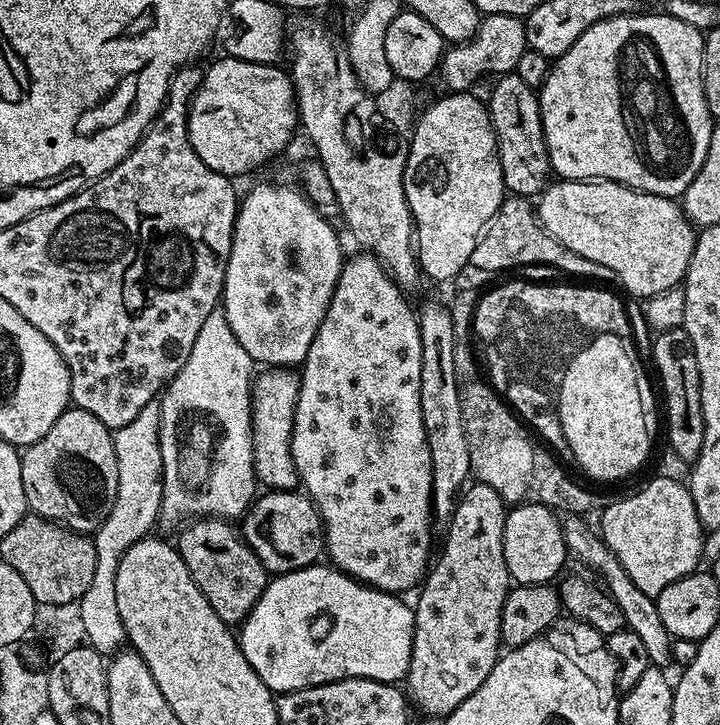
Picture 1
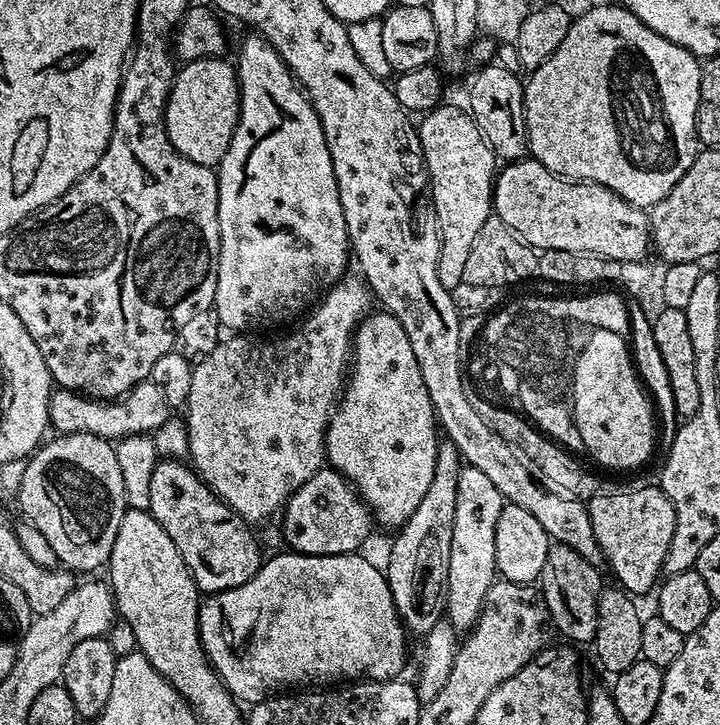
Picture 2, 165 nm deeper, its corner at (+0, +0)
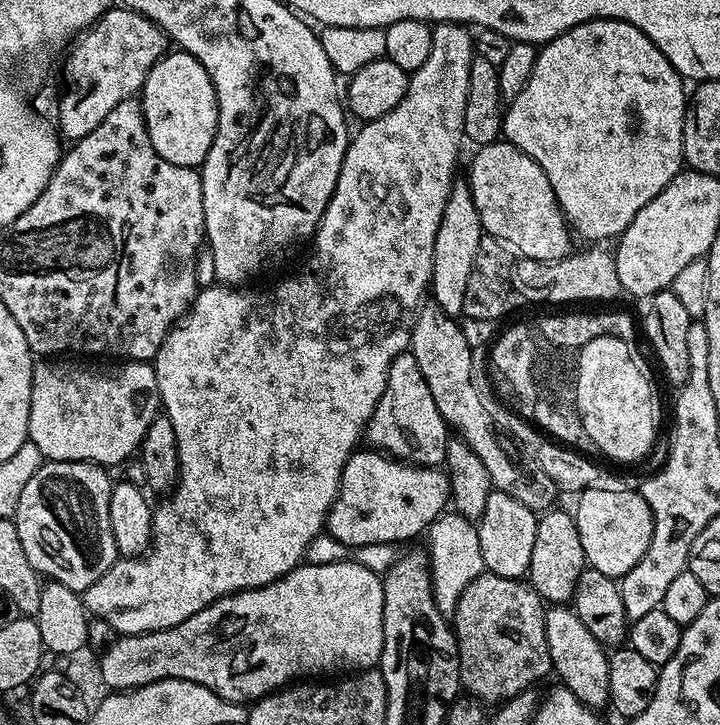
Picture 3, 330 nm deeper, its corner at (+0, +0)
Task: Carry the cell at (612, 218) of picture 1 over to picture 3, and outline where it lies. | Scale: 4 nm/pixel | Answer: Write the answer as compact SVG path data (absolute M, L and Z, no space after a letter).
M503 138L492 144L481 144L475 151L472 165L468 168L466 183L472 191L476 213L485 233L498 238L503 244L510 245L526 258L534 258L542 262L566 258L570 254L570 247L568 248L570 225L564 219L564 212L560 209L554 190L550 186L550 178L546 178L542 166L538 166L534 158L530 158Z

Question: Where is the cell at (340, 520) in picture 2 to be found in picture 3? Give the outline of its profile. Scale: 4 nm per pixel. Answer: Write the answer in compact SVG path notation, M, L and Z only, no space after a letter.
M357 450L344 463L340 492L330 506L326 521L327 535L338 538L348 549L361 548L371 544L399 545L399 540L412 540L416 535L427 533L429 526L449 507L447 471L439 467L425 468L395 459L379 450Z

